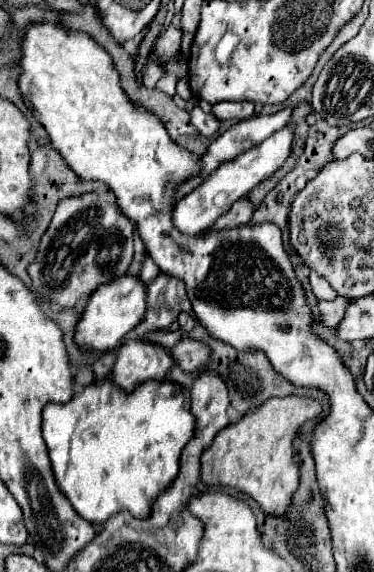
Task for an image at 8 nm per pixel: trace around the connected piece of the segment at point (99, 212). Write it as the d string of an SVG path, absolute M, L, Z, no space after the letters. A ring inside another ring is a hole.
M111 191L63 199L39 243L37 259L29 265L33 287L41 297L49 297L53 309L75 307L81 297L129 269L133 259L133 229L133 223L129 223L129 219L119 211ZM109 241L111 253L107 253Z

